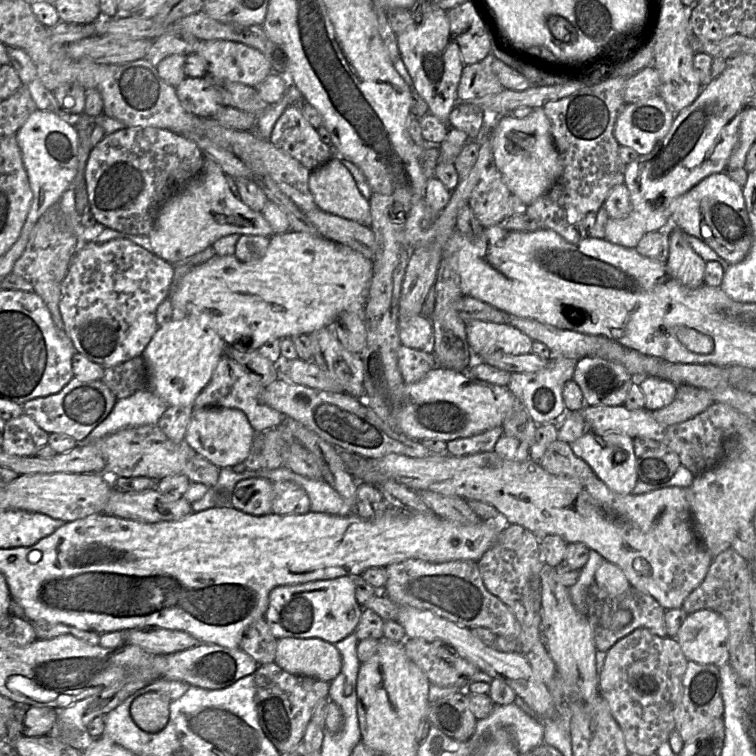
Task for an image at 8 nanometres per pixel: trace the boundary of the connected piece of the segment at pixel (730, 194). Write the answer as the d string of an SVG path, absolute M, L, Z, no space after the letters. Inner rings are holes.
M727 172L715 173L704 178L674 201L671 222L687 235L706 243L730 265L743 261L753 243L752 226L743 197L743 188L731 180Z

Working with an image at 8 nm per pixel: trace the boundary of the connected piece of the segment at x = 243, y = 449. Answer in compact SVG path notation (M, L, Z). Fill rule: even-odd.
M208 407L193 412L185 434L186 443L218 468L232 468L244 462L251 451L255 431L244 412Z

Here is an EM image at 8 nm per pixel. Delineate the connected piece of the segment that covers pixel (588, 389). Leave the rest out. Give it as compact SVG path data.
M583 357L577 361L572 380L576 382L589 406L624 405L628 390L637 380L621 364L599 357Z

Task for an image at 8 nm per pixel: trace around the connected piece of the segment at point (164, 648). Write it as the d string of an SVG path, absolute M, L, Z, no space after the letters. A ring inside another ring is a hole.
M156 626L127 630L126 641L154 654L170 654L192 648L199 643L187 632Z

